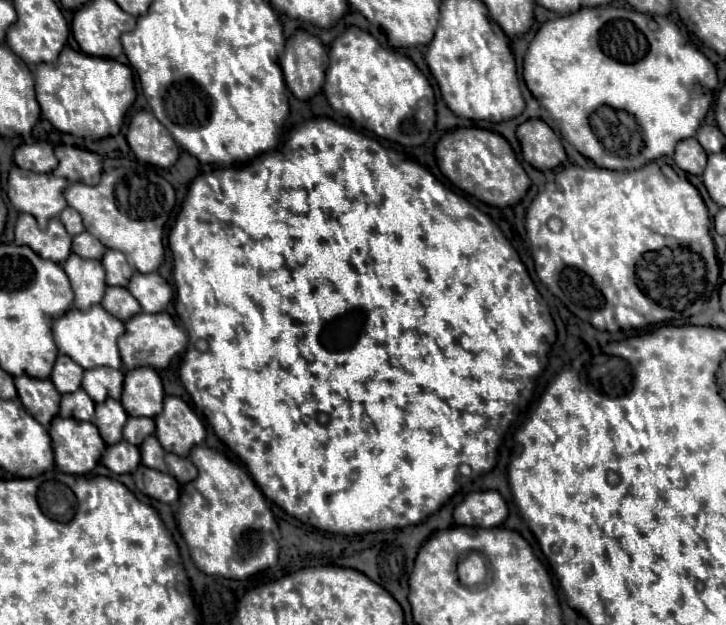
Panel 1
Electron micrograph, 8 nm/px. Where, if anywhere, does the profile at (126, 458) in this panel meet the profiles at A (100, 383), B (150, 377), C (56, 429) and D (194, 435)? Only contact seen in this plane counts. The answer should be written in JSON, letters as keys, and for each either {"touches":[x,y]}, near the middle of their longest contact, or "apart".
{"A":"apart","B":"apart","C":{"touches":[101,455]},"D":"apart"}

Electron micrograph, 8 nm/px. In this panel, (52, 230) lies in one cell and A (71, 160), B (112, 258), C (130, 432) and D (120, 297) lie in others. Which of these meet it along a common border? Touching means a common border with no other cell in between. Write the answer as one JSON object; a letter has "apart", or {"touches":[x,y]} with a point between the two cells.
{"A":"apart","B":"apart","C":"apart","D":"apart"}

